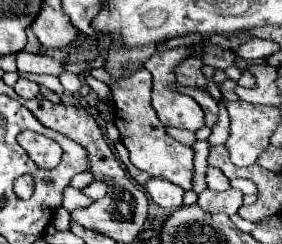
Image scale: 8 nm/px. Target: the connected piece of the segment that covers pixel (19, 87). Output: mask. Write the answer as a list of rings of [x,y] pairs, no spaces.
[[[18,79],[16,81],[16,93],[22,99],[34,99],[40,91],[38,91],[38,83],[28,81],[28,79]]]

